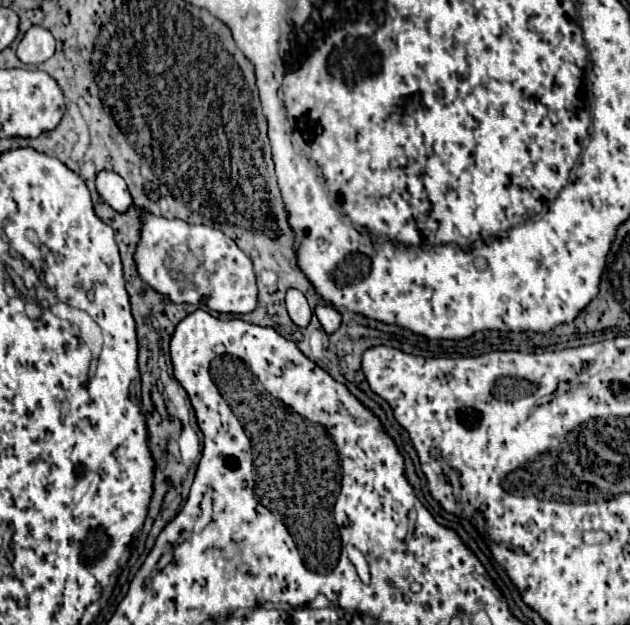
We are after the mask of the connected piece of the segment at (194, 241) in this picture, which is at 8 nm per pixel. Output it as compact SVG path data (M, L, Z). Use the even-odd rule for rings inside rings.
M141 212L141 232L135 246L135 266L143 282L171 302L203 304L215 312L247 314L257 306L257 284L251 260L221 230L195 226Z

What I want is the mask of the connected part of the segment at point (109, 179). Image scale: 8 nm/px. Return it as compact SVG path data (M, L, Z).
M111 170L97 172L95 188L97 188L99 200L103 204L107 204L109 208L113 208L115 212L123 214L129 208L133 208L133 198L129 194L129 188L127 188L125 180L117 172L111 172Z

